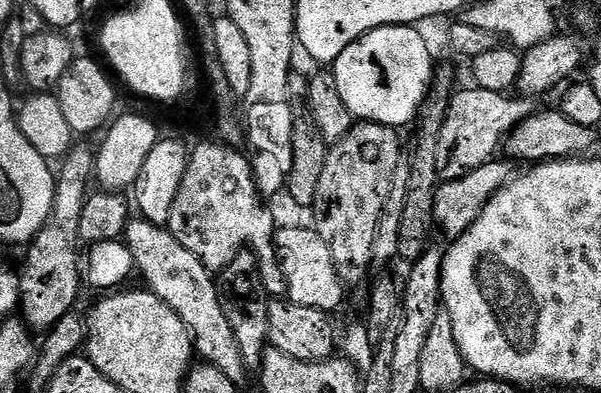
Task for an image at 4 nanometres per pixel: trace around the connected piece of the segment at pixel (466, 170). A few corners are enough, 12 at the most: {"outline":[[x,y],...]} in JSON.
{"outline":[[459,88],[438,143],[438,176],[485,165],[536,109],[518,95]]}

